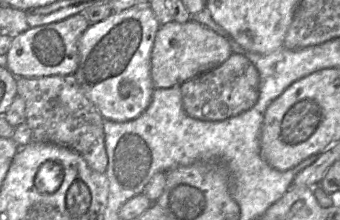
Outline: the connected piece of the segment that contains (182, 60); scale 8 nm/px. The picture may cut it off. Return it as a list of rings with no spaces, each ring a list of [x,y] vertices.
[[[189,20],[161,25],[151,53],[151,78],[155,89],[180,85],[204,72],[220,66],[233,54],[229,42],[210,28]]]

